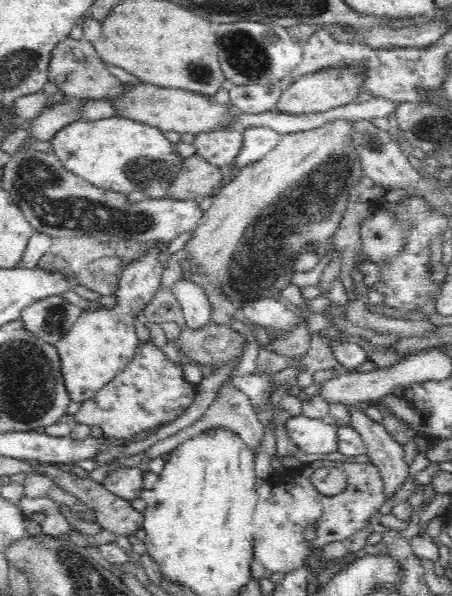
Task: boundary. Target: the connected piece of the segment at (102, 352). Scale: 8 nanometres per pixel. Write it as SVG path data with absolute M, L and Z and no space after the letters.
M150 247L149 253L139 261L125 265L120 277L115 295L115 305L113 309L93 309L83 312L76 323L64 339L61 339L54 347L57 349L63 384L69 396L70 403L83 403L95 397L107 385L111 384L119 375L123 374L128 368L129 363L137 358L137 349L141 345L137 337L137 321L142 321L143 313L147 305L155 297L161 287L161 275L164 267L157 260L156 249Z

